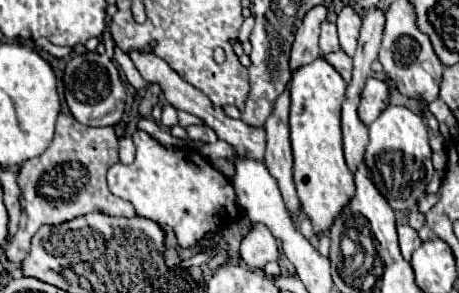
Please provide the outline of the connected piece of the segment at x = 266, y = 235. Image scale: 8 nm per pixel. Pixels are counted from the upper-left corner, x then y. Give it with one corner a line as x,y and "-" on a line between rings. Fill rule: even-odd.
253,223
241,239
241,259
255,271
261,271
267,261
277,261
277,241
261,223

